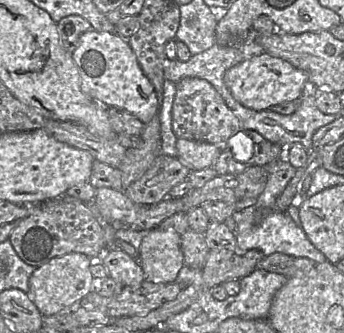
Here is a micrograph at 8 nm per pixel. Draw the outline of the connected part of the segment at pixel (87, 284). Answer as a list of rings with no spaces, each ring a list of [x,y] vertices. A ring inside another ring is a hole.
[[[69,253],[54,257],[35,268],[29,280],[28,296],[43,316],[51,316],[61,311],[73,309],[95,289],[95,278],[90,271],[92,261],[84,254]]]

